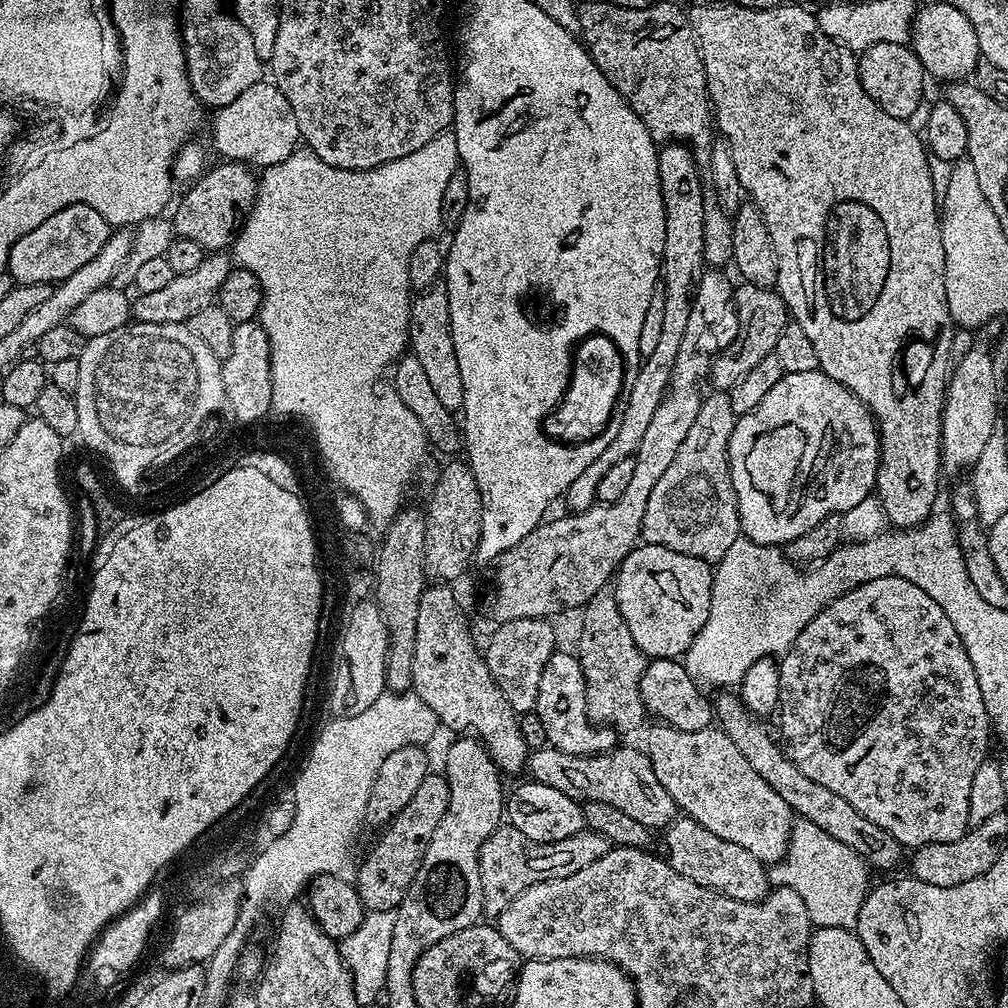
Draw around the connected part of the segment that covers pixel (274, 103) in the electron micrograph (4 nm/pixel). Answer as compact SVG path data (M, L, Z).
M261 82L250 86L250 90L242 90L234 102L223 105L217 112L220 113L212 124L212 140L224 155L221 157L229 161L247 162L252 166L281 164L301 143L298 118L294 118L290 102L276 89L275 83Z

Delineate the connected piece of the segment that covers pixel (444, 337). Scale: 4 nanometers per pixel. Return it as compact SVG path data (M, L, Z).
M447 283L431 284L413 299L412 313L408 319L408 343L411 355L418 358L426 379L430 381L430 387L438 397L438 402L442 402L442 406L446 406L448 412L459 413L464 406L464 391L462 370L458 370L458 354L454 354Z

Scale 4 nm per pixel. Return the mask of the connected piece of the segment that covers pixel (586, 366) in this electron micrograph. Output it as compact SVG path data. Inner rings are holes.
M593 333L584 337L573 351L573 369L569 375L568 389L564 392L563 398L556 404L556 407L542 421L545 436L559 443L577 444L601 435L612 410L614 412L617 407L616 400L618 394L620 393L621 395L623 393L625 382L624 358L613 340L600 333Z

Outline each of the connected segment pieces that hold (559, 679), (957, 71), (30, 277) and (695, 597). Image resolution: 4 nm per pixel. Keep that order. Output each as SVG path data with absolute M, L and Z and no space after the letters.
M571 651L569 652L552 652L542 666L534 710L538 718L542 718L542 726L546 726L551 747L575 756L594 756L602 752L611 752L618 744L617 733L611 728L601 728L593 724L592 719L588 717L580 662Z
M941 2L930 8L922 7L915 13L911 25L910 47L920 59L929 77L937 76L940 80L960 80L963 76L971 77L976 65L981 63L982 51L978 36L971 21L947 2Z
M71 204L58 214L50 214L42 226L22 234L8 255L6 270L16 284L51 284L70 278L78 266L86 266L106 246L110 225L89 204Z
M641 543L626 554L626 558L614 573L614 591L618 610L630 630L630 638L644 652L645 657L671 660L683 657L694 642L698 630L706 626L712 601L714 568L709 561L699 560L686 554L678 554L666 546Z

